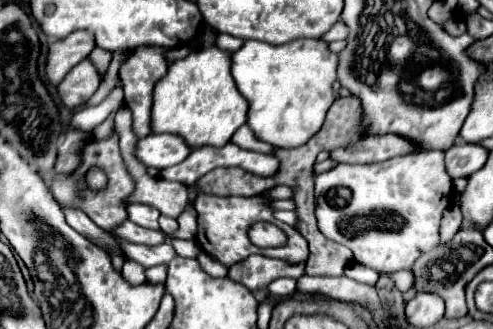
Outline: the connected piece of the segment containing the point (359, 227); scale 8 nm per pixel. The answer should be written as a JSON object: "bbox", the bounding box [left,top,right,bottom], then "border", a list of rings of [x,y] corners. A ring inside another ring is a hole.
{"bbox":[316,152,452,274],"border":[[[414,152],[378,164],[338,164],[316,176],[318,228],[326,238],[348,246],[358,264],[378,274],[408,270],[418,256],[440,244],[440,220],[444,210],[452,204],[452,188],[452,178],[444,166],[444,152]]]}

